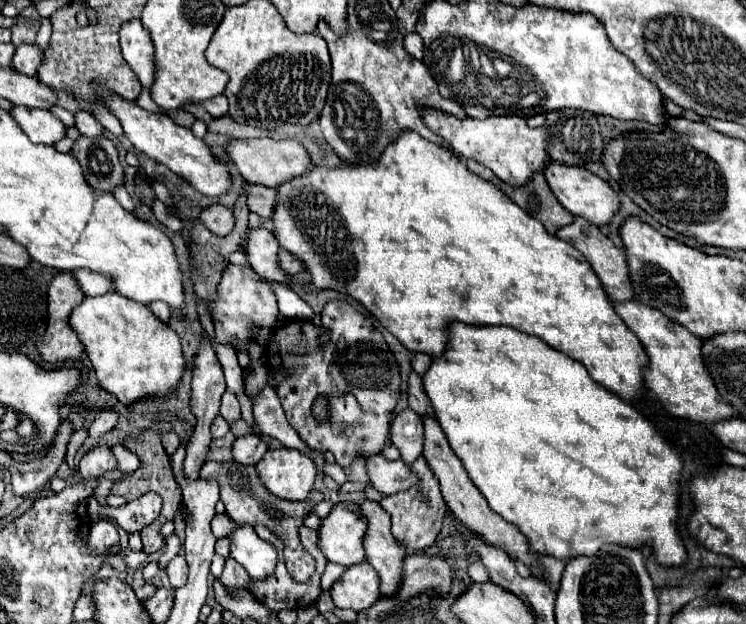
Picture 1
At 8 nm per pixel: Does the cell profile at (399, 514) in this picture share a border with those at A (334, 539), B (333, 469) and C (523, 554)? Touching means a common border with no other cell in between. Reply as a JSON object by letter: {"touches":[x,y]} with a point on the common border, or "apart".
{"A":"apart","B":"apart","C":{"touches":[437,481]}}

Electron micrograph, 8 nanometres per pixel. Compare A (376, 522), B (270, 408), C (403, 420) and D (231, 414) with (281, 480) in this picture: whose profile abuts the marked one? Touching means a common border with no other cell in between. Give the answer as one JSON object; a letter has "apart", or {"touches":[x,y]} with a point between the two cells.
{"A":"apart","B":{"touches":[299,451]},"C":"apart","D":"apart"}

